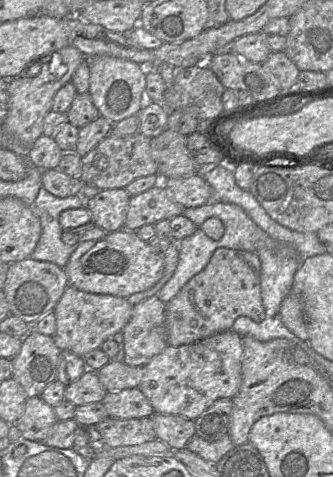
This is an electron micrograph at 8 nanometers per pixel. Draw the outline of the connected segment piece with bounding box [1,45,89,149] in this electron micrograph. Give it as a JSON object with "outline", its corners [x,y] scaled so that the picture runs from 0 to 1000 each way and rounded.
{"outline":[[[198,96],[117,128],[120,149],[108,159],[75,159],[75,151],[24,168],[24,233],[3,262],[33,279],[69,308],[90,312],[105,296],[129,283],[129,254],[156,233],[162,201],[198,174],[213,172],[234,138],[267,126],[246,109],[219,96]]]}

